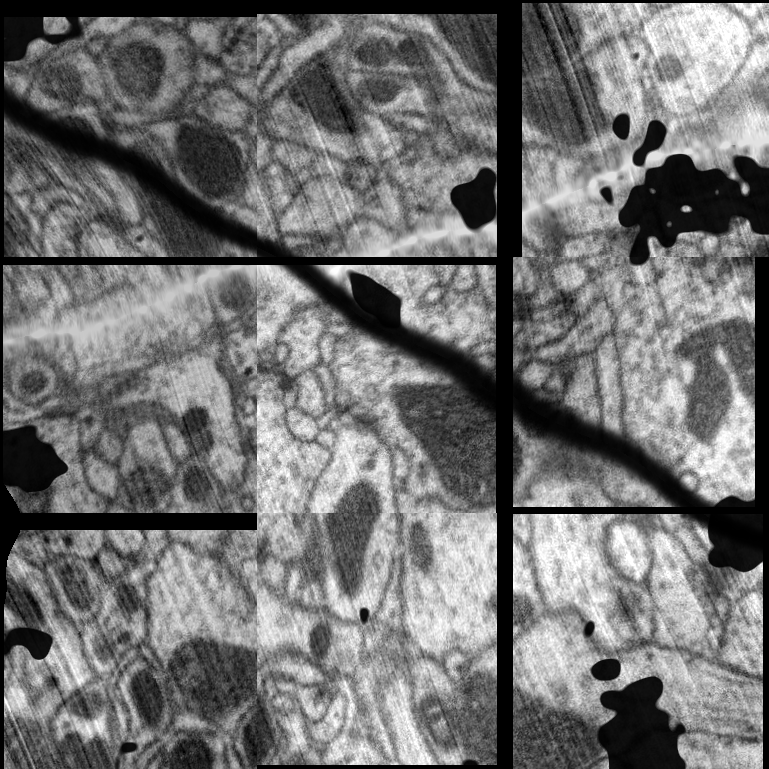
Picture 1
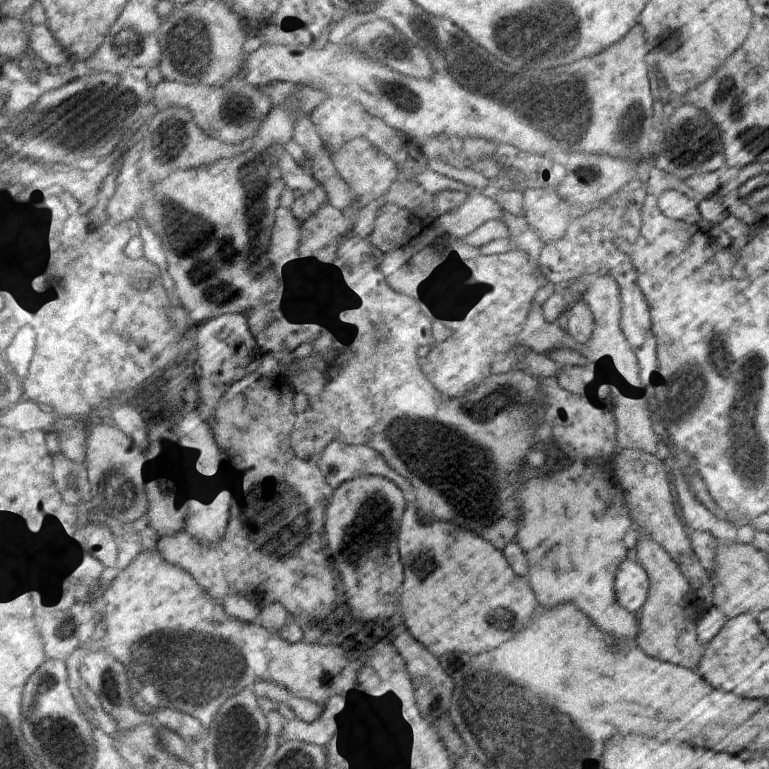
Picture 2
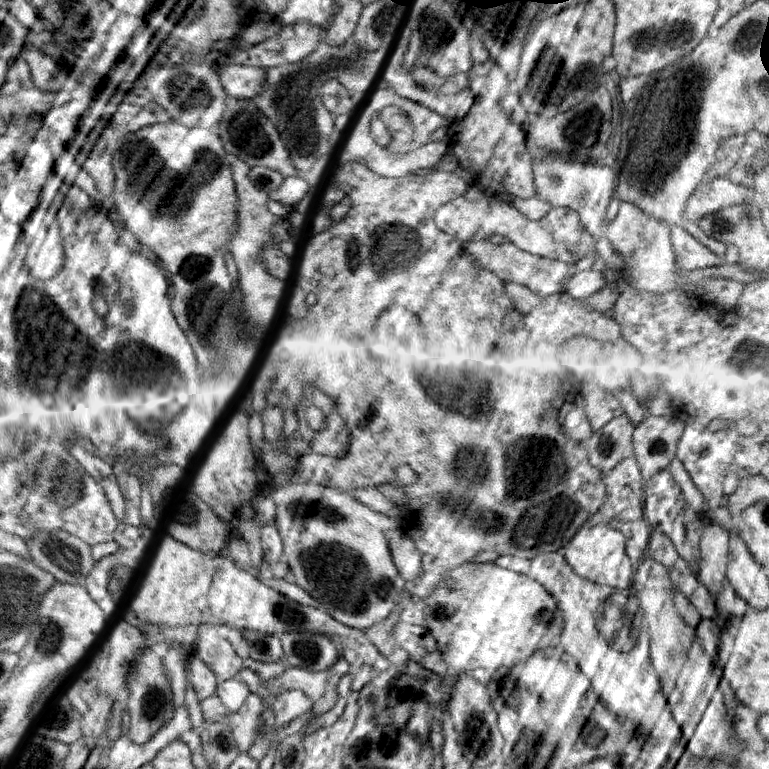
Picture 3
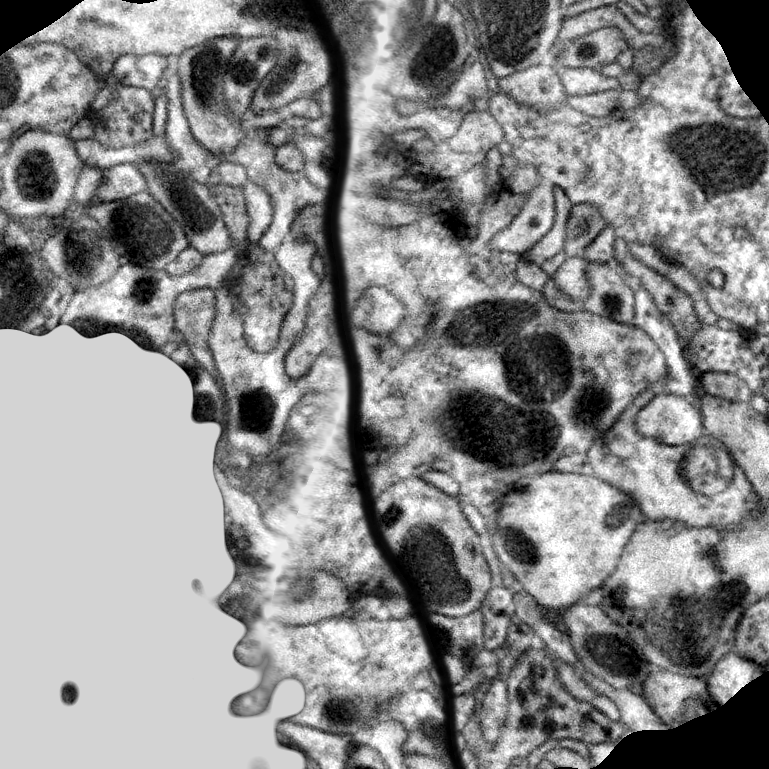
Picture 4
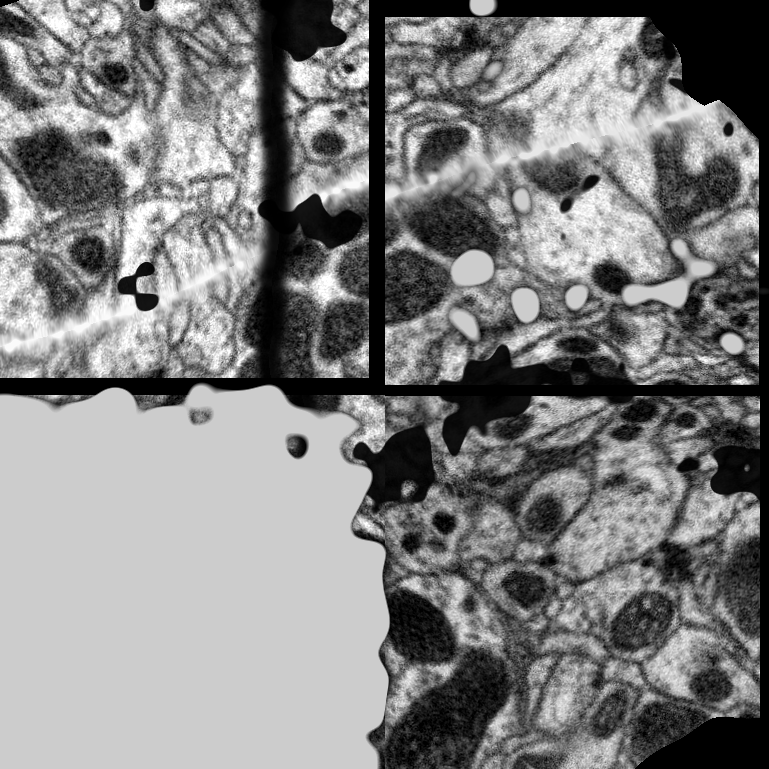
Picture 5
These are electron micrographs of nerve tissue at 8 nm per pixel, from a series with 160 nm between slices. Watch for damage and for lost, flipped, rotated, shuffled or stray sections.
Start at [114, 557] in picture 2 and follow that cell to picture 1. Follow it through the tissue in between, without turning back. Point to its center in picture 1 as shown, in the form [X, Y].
[121, 534]

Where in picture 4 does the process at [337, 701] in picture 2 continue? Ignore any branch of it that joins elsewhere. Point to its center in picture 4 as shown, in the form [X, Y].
[492, 712]

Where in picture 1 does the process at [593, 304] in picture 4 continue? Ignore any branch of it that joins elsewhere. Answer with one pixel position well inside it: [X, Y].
[575, 381]

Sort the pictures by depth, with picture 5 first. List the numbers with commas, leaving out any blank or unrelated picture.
5, 3, 4, 1, 2

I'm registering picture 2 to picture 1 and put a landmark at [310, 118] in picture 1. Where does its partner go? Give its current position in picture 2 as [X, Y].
[353, 79]

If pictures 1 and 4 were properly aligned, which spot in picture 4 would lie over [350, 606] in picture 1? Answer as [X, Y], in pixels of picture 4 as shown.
[459, 606]

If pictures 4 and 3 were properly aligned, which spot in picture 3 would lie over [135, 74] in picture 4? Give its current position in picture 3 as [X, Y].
[327, 2]

